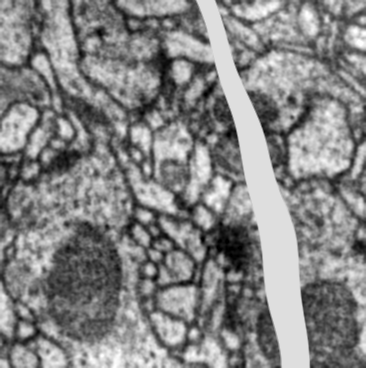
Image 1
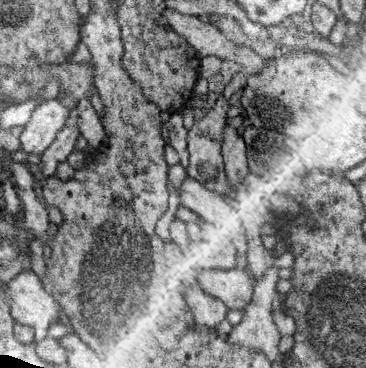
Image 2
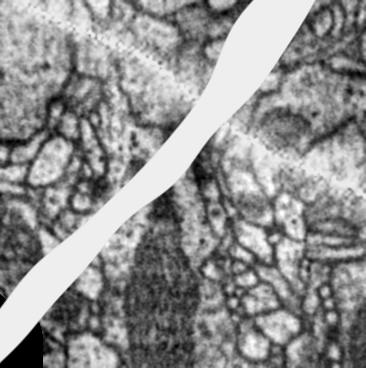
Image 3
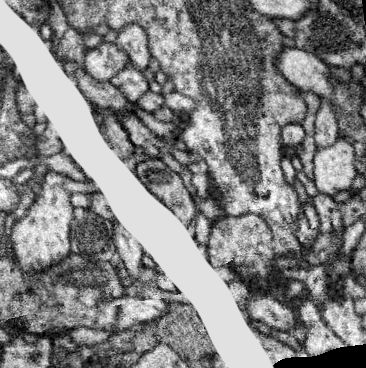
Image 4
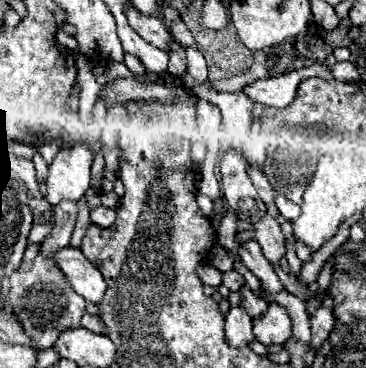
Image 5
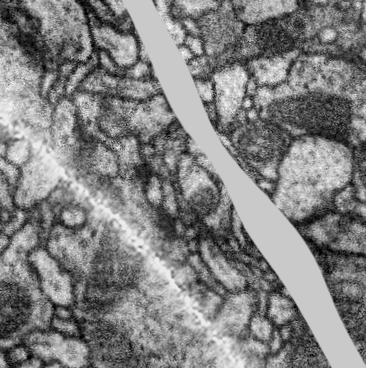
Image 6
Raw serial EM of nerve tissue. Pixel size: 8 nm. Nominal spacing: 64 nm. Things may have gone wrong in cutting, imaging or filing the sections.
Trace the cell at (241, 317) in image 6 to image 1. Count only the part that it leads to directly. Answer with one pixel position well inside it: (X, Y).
(180, 301)

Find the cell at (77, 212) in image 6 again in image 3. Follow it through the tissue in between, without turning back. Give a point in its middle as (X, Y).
(79, 203)

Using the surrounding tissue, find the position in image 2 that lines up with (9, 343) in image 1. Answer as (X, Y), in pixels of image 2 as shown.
(38, 339)

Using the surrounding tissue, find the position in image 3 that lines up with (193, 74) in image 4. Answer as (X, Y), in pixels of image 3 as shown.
(198, 299)

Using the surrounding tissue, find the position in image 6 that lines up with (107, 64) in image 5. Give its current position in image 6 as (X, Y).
(76, 57)

